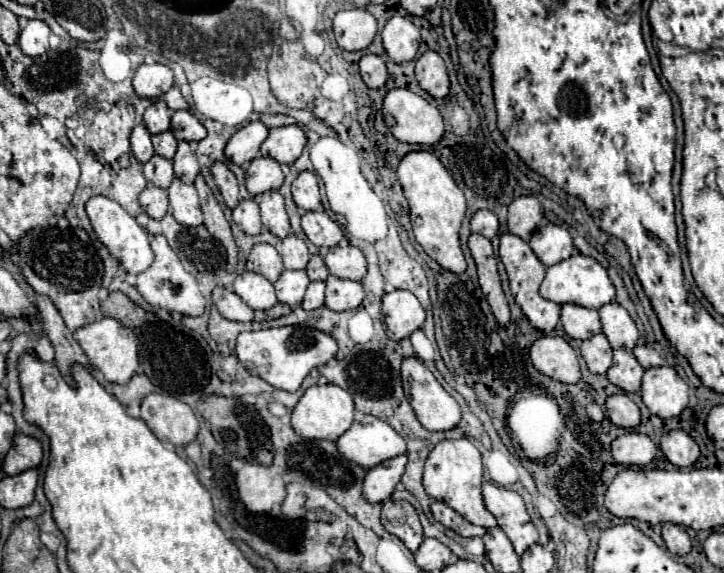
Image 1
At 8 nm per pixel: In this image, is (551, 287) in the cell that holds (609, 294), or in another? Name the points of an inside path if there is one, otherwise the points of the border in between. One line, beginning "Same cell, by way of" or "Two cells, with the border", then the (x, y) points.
Same cell, by way of (579, 291)

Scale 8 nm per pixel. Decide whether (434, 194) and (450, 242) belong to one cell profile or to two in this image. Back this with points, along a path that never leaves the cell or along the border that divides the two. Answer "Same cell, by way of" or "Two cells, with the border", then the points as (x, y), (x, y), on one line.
Same cell, by way of (440, 218)

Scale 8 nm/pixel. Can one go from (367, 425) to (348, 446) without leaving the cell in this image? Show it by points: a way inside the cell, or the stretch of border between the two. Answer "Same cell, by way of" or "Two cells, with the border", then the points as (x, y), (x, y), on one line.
Same cell, by way of (363, 441)

